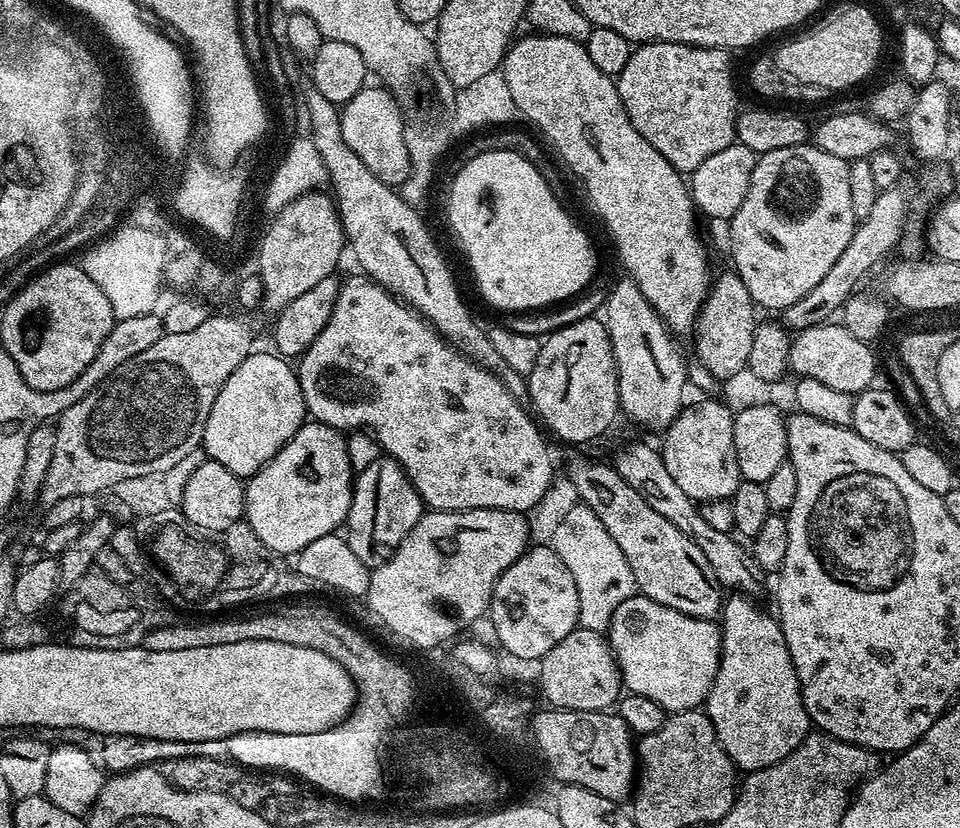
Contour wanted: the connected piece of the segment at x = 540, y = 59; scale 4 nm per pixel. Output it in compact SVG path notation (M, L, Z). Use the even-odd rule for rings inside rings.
M545 34L521 35L509 47L504 56L502 73L509 87L519 115L540 127L539 135L556 147L556 152L568 163L576 176L584 179L588 200L602 223L608 227L616 252L624 263L627 275L646 294L650 306L664 319L664 325L673 334L691 333L708 290L712 286L714 272L708 269L708 252L696 233L698 213L692 203L692 193L685 177L634 130L634 122L622 106L622 98L613 77L602 74L594 66L583 43L568 37Z

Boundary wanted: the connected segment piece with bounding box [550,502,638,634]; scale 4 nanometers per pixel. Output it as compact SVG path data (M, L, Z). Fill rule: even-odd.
M579 502L573 504L573 508L557 522L550 546L554 554L562 558L566 570L570 570L574 586L578 586L579 627L604 634L614 618L614 610L618 610L626 598L637 595L634 570L630 570L630 562L626 562L618 542L610 538L598 514L594 514L590 506Z

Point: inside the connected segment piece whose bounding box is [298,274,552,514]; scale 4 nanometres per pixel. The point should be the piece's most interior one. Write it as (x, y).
(465, 442)

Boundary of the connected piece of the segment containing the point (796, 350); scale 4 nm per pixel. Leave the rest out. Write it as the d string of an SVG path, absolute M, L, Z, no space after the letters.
M829 322L799 329L795 333L790 354L789 369L800 378L817 380L822 386L831 386L833 390L842 390L859 394L865 388L873 387L876 376L876 356L872 353L873 345L866 340L854 338L843 323Z

